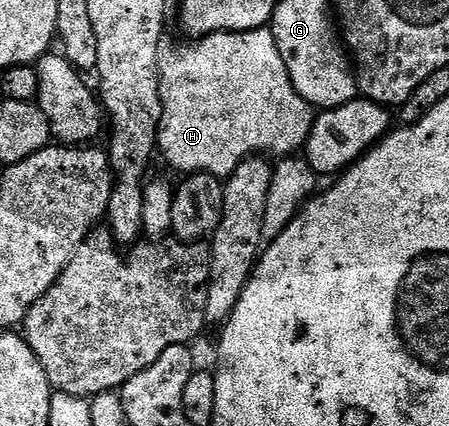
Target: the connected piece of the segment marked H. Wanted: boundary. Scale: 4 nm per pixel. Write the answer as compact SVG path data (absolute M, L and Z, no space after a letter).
M269 28L259 30L242 30L240 32L226 32L224 34L206 34L194 41L193 46L168 46L160 47L157 55L157 72L161 75L159 80L159 96L161 97L161 119L157 128L157 150L165 157L169 166L182 170L182 175L212 174L214 177L224 180L239 168L239 164L247 158L254 156L293 156L309 141L309 133L313 127L315 117L314 107L303 101L293 90L289 80L289 73L283 64L283 56L279 56L279 48L273 39L273 31Z

